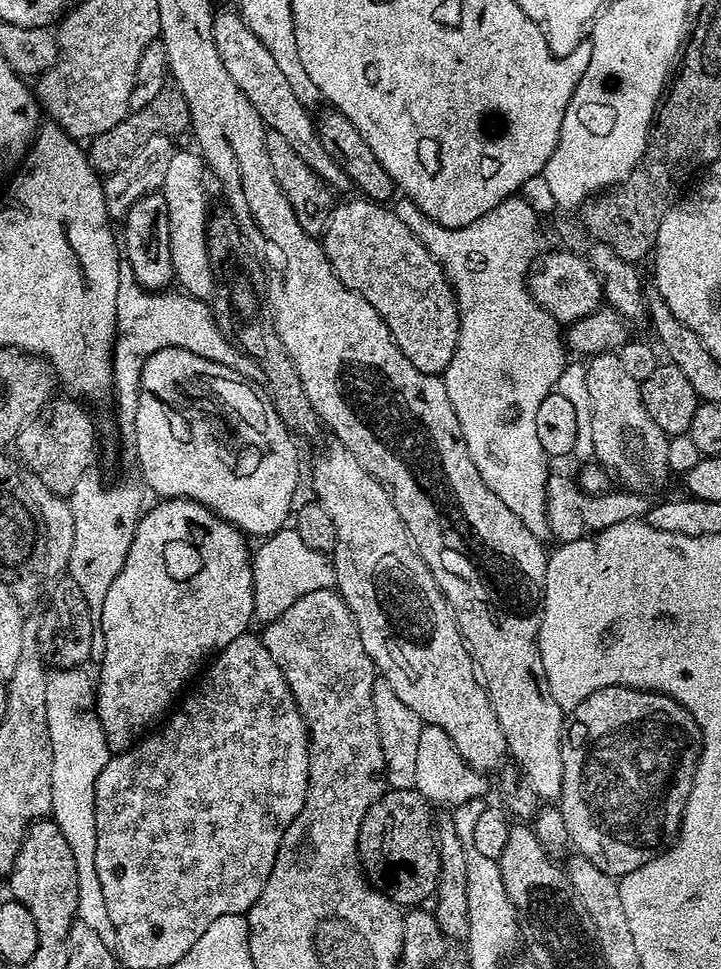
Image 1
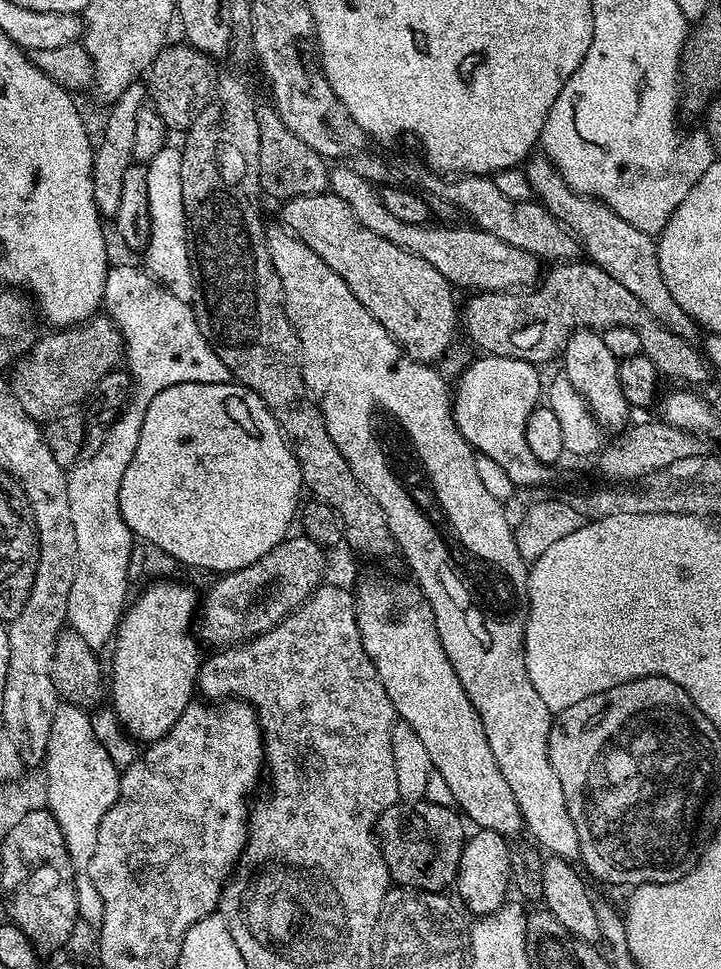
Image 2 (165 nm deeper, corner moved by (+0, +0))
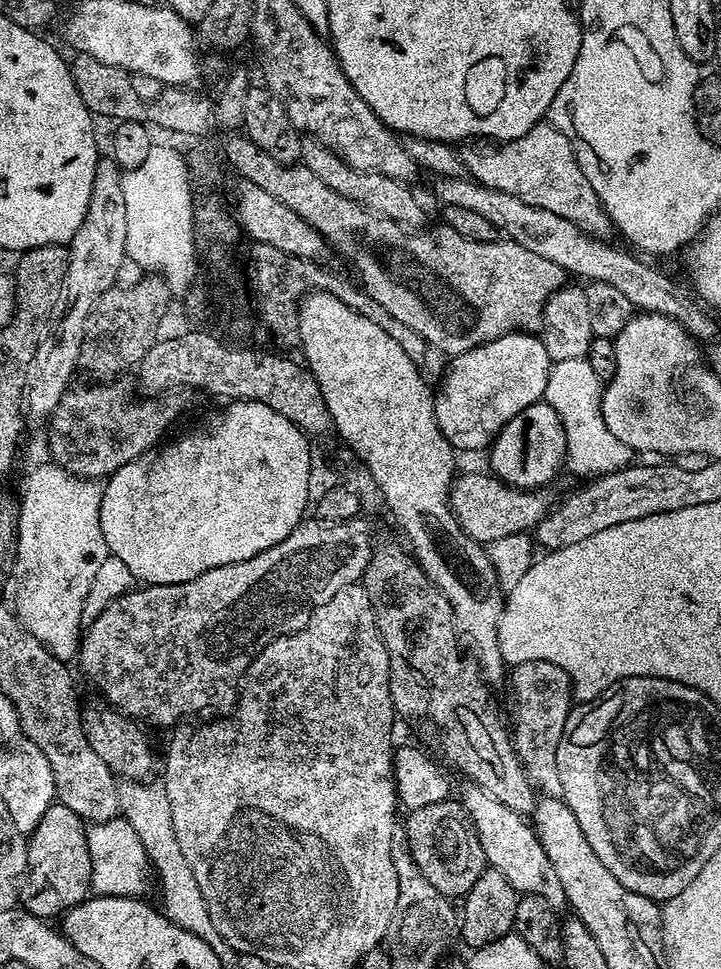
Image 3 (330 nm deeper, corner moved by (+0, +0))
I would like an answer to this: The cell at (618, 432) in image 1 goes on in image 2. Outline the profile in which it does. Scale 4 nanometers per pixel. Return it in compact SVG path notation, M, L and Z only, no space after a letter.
M580 328L573 332L564 347L563 360L562 374L568 379L570 386L574 386L582 394L582 398L588 404L588 409L591 410L593 418L600 424L601 429L623 429L629 423L630 405L626 394L622 394L622 382L618 382L620 361L614 354L610 354L610 349L604 343L601 333L591 328Z

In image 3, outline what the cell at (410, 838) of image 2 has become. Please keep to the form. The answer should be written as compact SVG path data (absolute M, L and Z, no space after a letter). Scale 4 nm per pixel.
M449 798L442 802L434 802L434 806L422 806L422 810L408 812L406 816L408 821L403 821L402 827L410 854L418 870L422 870L422 878L426 878L426 882L430 882L430 886L434 886L434 890L438 890L443 896L463 898L486 869L486 861L472 823L465 816L463 807L457 801L455 804L454 800Z

